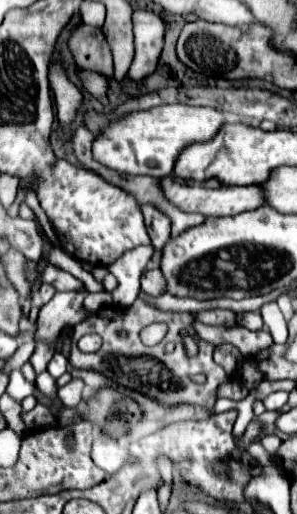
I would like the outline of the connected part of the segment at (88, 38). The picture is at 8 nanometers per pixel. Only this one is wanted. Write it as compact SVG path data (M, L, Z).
M80 25L70 35L68 47L70 47L74 61L80 67L86 67L86 69L112 77L112 73L114 73L112 53L110 53L110 47L108 47L104 35L98 29L94 29L90 25Z

